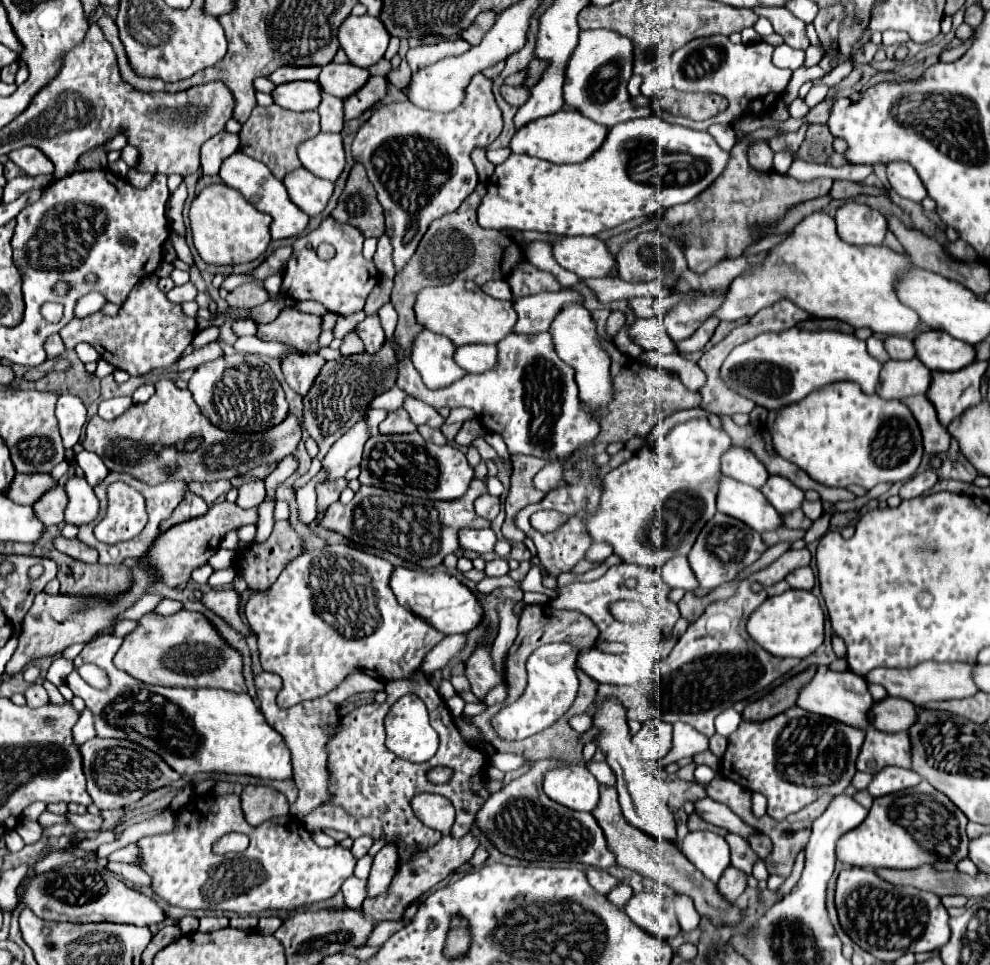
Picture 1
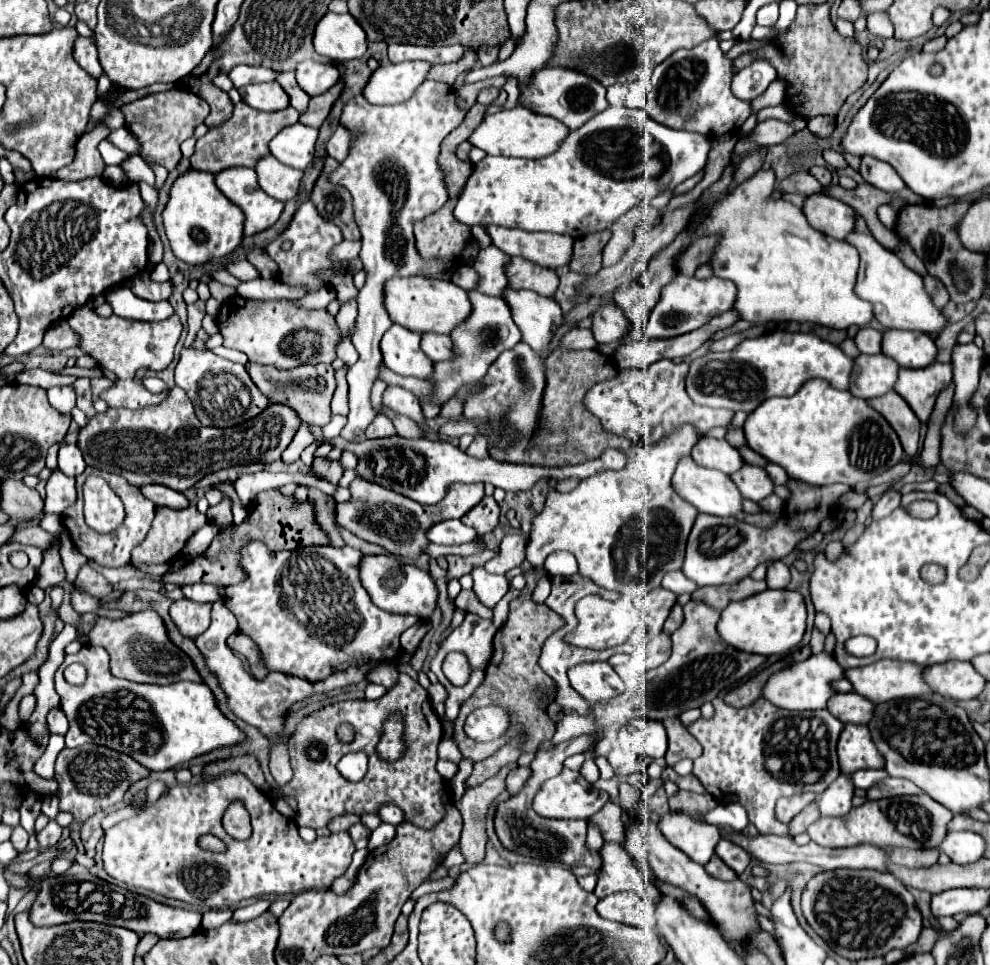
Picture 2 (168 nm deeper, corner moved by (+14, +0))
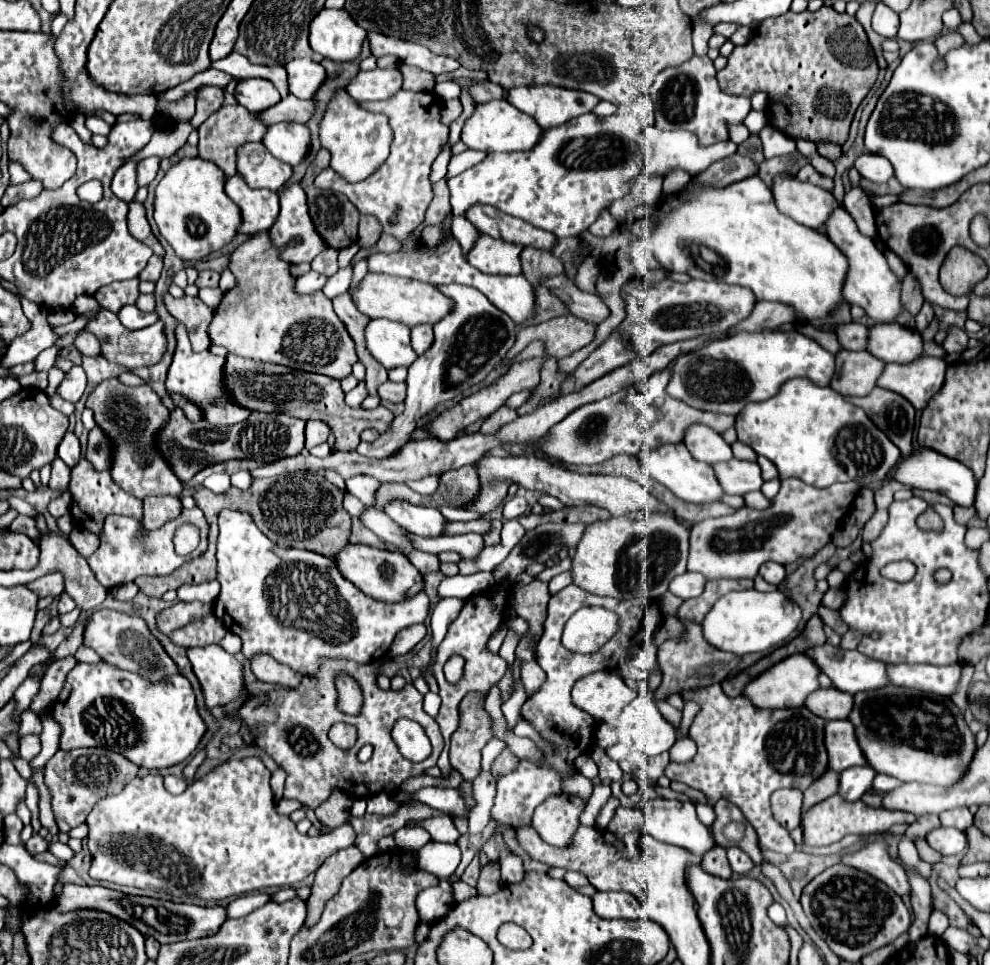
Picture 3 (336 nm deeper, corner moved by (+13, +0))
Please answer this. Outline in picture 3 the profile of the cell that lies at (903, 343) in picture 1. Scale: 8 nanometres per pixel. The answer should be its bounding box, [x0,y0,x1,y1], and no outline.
[837,323,869,351]

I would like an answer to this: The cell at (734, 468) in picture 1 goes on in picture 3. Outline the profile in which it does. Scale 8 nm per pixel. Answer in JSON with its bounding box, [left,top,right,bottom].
[683,425,733,465]

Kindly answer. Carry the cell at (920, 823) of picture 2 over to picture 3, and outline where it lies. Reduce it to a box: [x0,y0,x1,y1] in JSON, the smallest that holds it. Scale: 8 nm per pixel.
[803,795,917,847]

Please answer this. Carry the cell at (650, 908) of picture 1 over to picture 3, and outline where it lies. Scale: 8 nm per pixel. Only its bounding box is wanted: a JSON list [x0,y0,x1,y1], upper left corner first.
[593,891,641,919]

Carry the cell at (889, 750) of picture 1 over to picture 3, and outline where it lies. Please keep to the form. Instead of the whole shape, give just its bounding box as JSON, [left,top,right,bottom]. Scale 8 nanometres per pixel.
[825,719,867,773]

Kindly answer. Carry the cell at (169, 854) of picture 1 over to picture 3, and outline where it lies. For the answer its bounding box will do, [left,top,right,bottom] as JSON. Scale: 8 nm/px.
[87,757,355,901]

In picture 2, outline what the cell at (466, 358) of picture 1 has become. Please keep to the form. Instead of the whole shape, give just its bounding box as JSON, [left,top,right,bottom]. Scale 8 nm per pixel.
[420,333,452,361]

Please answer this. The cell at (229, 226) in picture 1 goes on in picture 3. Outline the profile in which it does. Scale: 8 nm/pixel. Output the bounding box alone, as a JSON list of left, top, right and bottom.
[155,159,241,261]

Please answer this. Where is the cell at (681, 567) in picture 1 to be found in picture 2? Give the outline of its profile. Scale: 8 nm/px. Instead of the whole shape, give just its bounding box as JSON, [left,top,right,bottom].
[662,571,698,595]

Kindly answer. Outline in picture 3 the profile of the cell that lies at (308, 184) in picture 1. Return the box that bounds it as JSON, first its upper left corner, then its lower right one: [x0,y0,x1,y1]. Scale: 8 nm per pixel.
[237,143,293,191]

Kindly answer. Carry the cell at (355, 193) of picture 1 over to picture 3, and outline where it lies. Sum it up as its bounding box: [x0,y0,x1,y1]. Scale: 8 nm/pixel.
[301,149,359,249]

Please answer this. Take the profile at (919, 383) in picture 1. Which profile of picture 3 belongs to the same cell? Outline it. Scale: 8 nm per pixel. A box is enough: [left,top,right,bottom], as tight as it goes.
[831,351,885,397]

